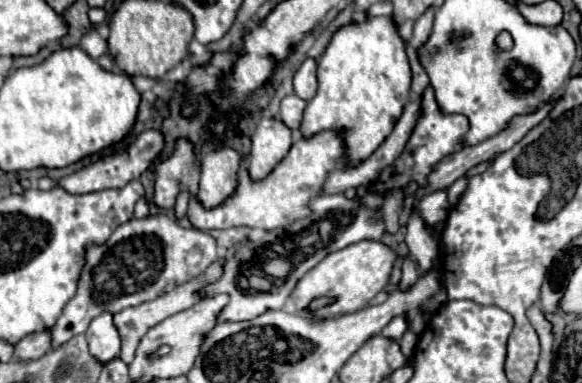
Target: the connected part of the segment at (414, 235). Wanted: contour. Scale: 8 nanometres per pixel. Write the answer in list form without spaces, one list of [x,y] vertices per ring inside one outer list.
[[[411,212],[409,224],[407,224],[407,238],[405,244],[411,252],[411,256],[419,262],[419,274],[425,276],[431,270],[431,260],[439,254],[439,242],[431,238],[427,232],[427,226],[423,220],[419,220],[417,212]]]

